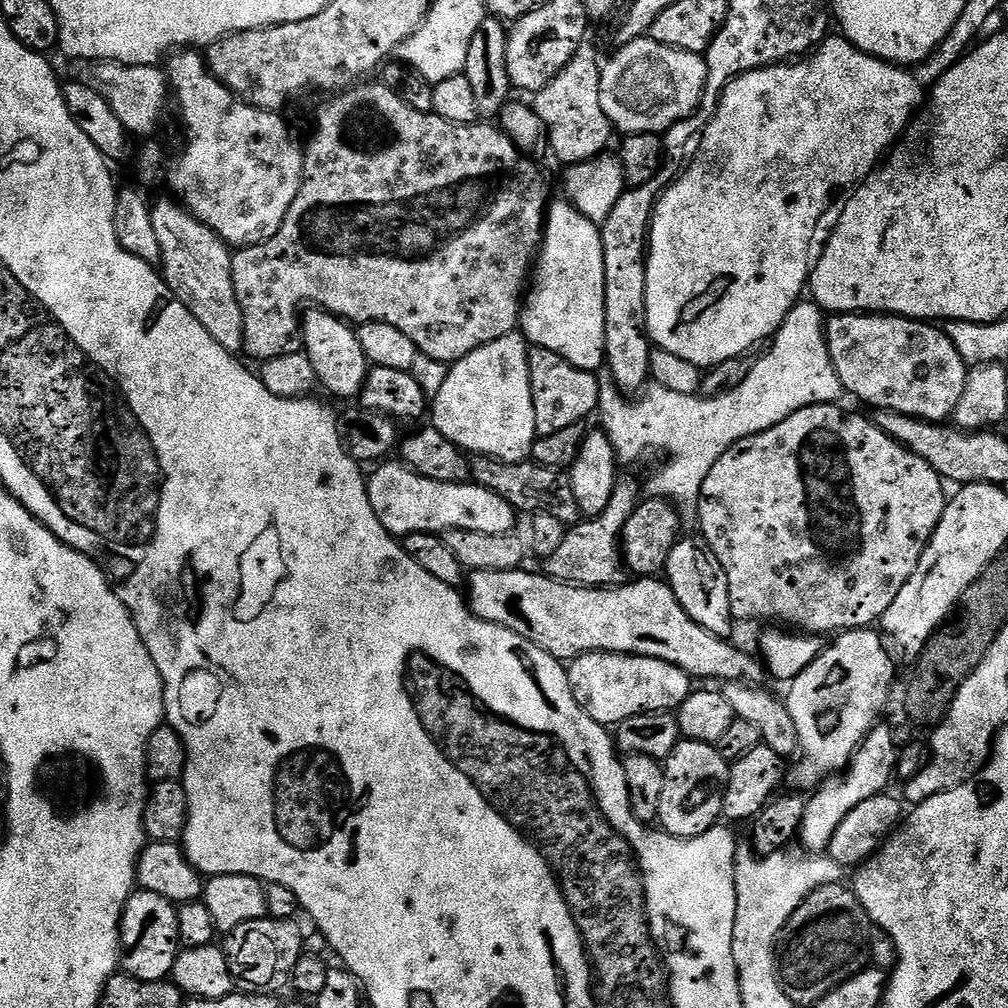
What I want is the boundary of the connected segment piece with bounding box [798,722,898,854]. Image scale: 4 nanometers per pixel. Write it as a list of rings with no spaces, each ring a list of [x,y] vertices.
[[[884,722],[877,723],[875,728],[869,730],[868,737],[862,741],[859,750],[852,755],[847,768],[843,769],[844,780],[829,778],[811,793],[799,830],[799,843],[804,843],[803,847],[809,853],[823,853],[834,838],[834,830],[842,826],[842,818],[846,818],[846,814],[850,814],[854,806],[866,802],[866,798],[881,795],[887,789],[884,787],[894,780],[897,755],[898,743],[892,737],[891,730]]]

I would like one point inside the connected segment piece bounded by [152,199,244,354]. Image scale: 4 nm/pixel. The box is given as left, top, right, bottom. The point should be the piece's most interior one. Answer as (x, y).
(197, 265)

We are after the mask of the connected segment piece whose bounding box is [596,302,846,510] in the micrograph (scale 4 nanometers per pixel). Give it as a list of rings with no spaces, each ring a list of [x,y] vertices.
[[[798,302],[790,310],[790,314],[786,314],[782,326],[767,345],[768,353],[760,361],[752,364],[746,382],[742,382],[742,386],[734,390],[723,392],[720,396],[705,398],[699,394],[674,394],[674,390],[666,390],[666,386],[653,383],[645,387],[635,398],[629,398],[616,385],[611,372],[601,370],[596,373],[596,381],[600,387],[596,403],[596,412],[598,417],[600,416],[599,427],[610,438],[617,461],[624,463],[625,460],[626,463],[632,464],[635,460],[643,458],[647,448],[668,456],[664,460],[664,465],[649,478],[648,484],[646,480],[647,491],[649,488],[652,491],[649,493],[653,497],[670,500],[680,510],[695,509],[700,503],[700,491],[702,482],[706,482],[706,474],[714,470],[714,462],[718,462],[718,458],[722,458],[722,454],[726,454],[726,450],[733,448],[739,440],[745,440],[786,422],[786,418],[790,418],[790,414],[798,410],[815,404],[834,404],[841,399],[840,395],[845,395],[845,388],[839,380],[838,370],[835,369],[828,349],[825,313],[815,302],[804,303]]]

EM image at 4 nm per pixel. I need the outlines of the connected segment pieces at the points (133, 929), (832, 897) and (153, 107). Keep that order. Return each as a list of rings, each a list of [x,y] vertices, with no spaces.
[[[143,890],[133,891],[124,903],[124,912],[120,915],[122,955],[119,967],[123,975],[133,976],[135,980],[142,982],[167,981],[171,977],[174,962],[182,951],[176,910],[177,905],[162,898],[162,894],[150,894]]]
[[[843,883],[816,888],[786,922],[776,942],[780,989],[797,1006],[815,1006],[842,981],[869,967],[868,943],[874,927],[855,891]]]
[[[90,60],[83,65],[84,68],[78,76],[79,83],[90,86],[90,90],[98,90],[106,102],[110,102],[110,110],[118,114],[118,122],[133,137],[148,136],[160,124],[168,104],[170,108],[170,85],[165,69],[155,64],[123,64],[117,60]]]

